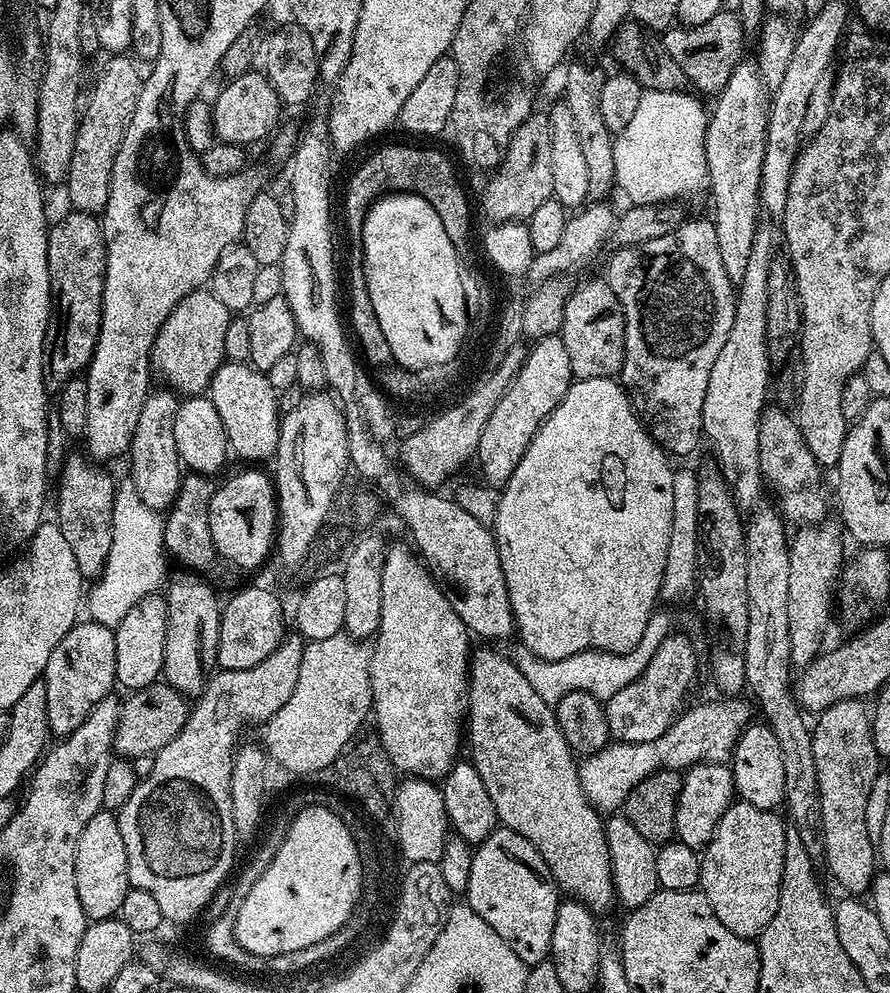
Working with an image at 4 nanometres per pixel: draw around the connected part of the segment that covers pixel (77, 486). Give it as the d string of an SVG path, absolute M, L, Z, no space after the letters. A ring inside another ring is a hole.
M72 454L67 457L64 469L61 470L58 485L60 485L60 489L56 492L57 516L54 516L55 523L60 525L66 542L70 542L70 551L74 553L74 558L78 561L78 570L84 575L85 581L95 581L106 566L106 558L110 558L110 542L114 542L112 519L114 518L117 481L113 480L99 463L93 462L87 455L75 456Z

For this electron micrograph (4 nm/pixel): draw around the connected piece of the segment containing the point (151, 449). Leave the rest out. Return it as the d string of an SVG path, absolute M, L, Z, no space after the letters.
M153 389L148 394L138 416L138 426L135 427L128 451L131 483L138 490L139 497L159 512L165 511L172 504L182 479L180 456L174 443L174 421L180 400L173 391L161 389Z

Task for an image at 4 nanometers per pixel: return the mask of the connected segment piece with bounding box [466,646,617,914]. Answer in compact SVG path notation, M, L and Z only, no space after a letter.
M495 647L480 648L471 653L468 662L468 695L466 697L466 744L472 747L472 756L470 763L476 767L478 774L482 774L482 782L486 782L486 794L490 794L490 802L494 802L496 807L497 821L503 827L514 830L518 834L522 834L522 838L526 838L534 846L534 850L538 850L538 854L542 854L542 858L546 862L546 866L550 870L550 874L556 880L556 886L561 893L567 894L571 899L579 900L585 904L587 908L594 914L601 914L612 902L617 899L615 882L612 881L612 862L610 854L610 846L607 845L607 834L605 832L605 821L602 819L601 813L593 808L592 803L586 798L586 794L580 785L580 774L578 771L578 760L574 755L571 746L563 737L562 730L559 729L556 721L556 714L553 705L549 701L543 700L538 694L538 690L534 690L534 686L530 686L530 682L526 682L526 678L522 674L522 670L518 670L518 666L514 666L514 662L508 659L503 651L495 652Z

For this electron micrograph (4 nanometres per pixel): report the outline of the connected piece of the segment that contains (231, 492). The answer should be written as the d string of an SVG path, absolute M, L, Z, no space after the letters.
M240 472L221 483L214 498L210 498L210 538L214 538L217 557L236 565L241 570L256 568L271 553L278 531L278 505L273 481L264 472Z

